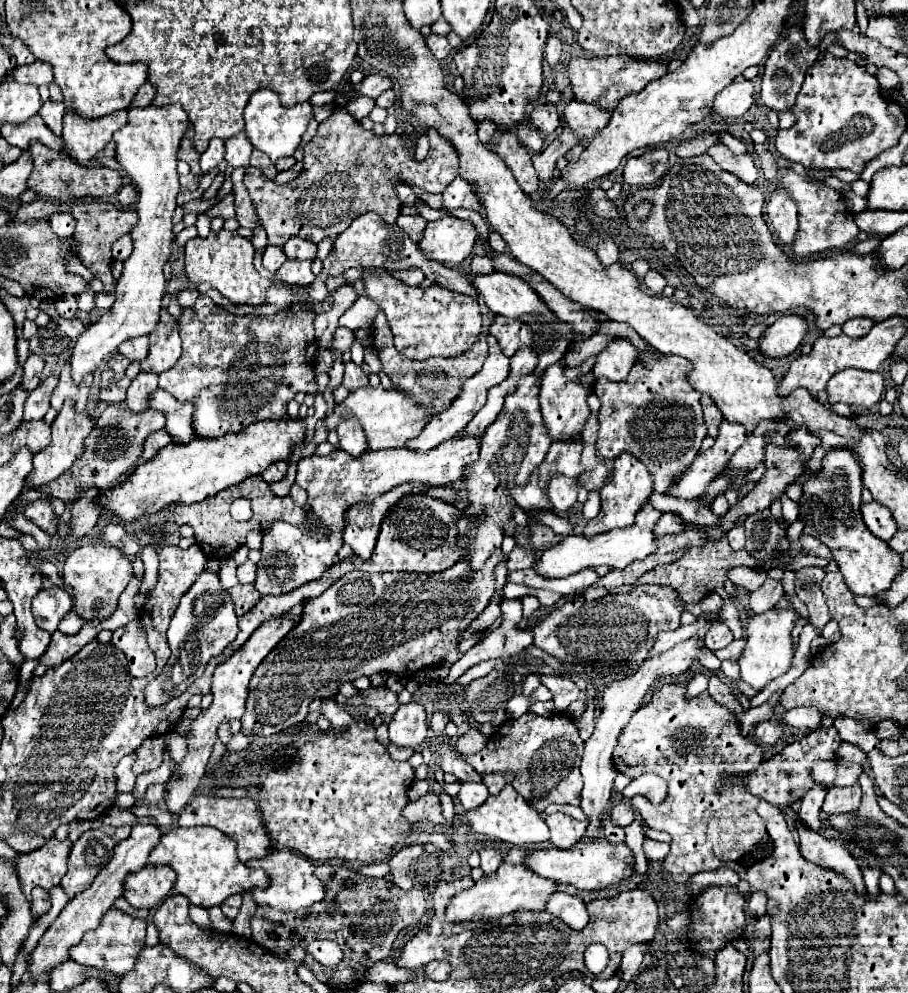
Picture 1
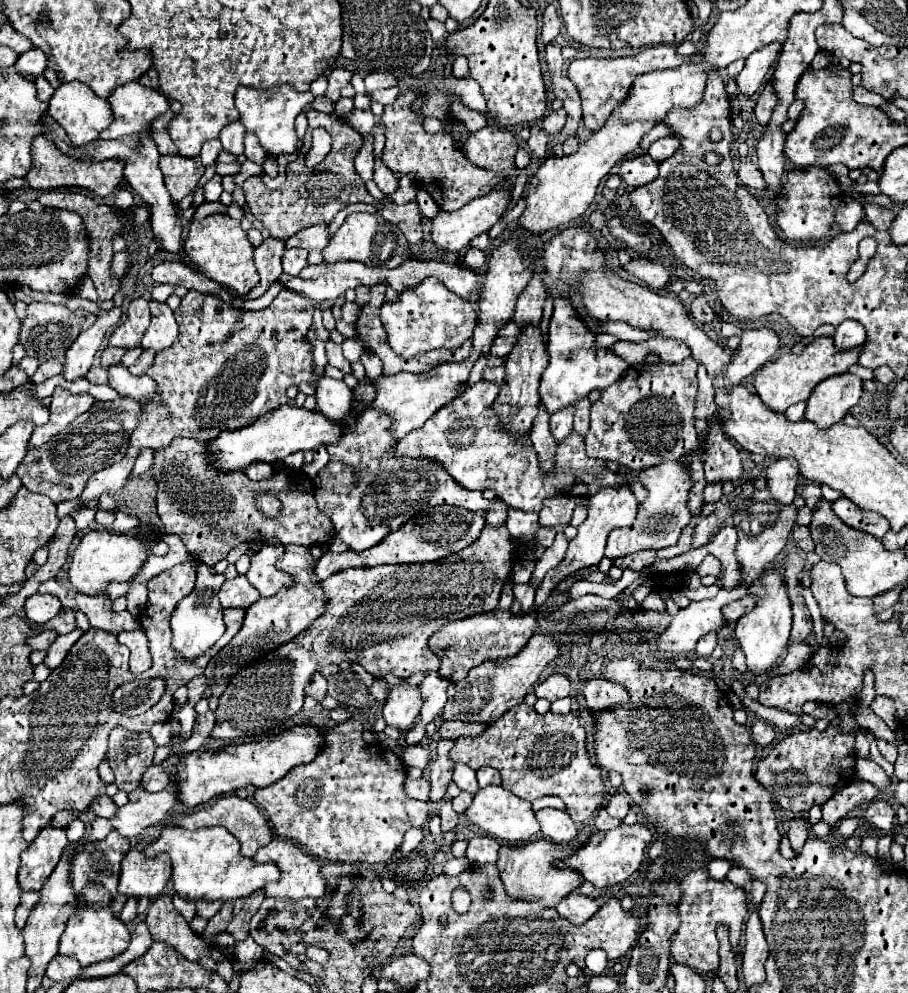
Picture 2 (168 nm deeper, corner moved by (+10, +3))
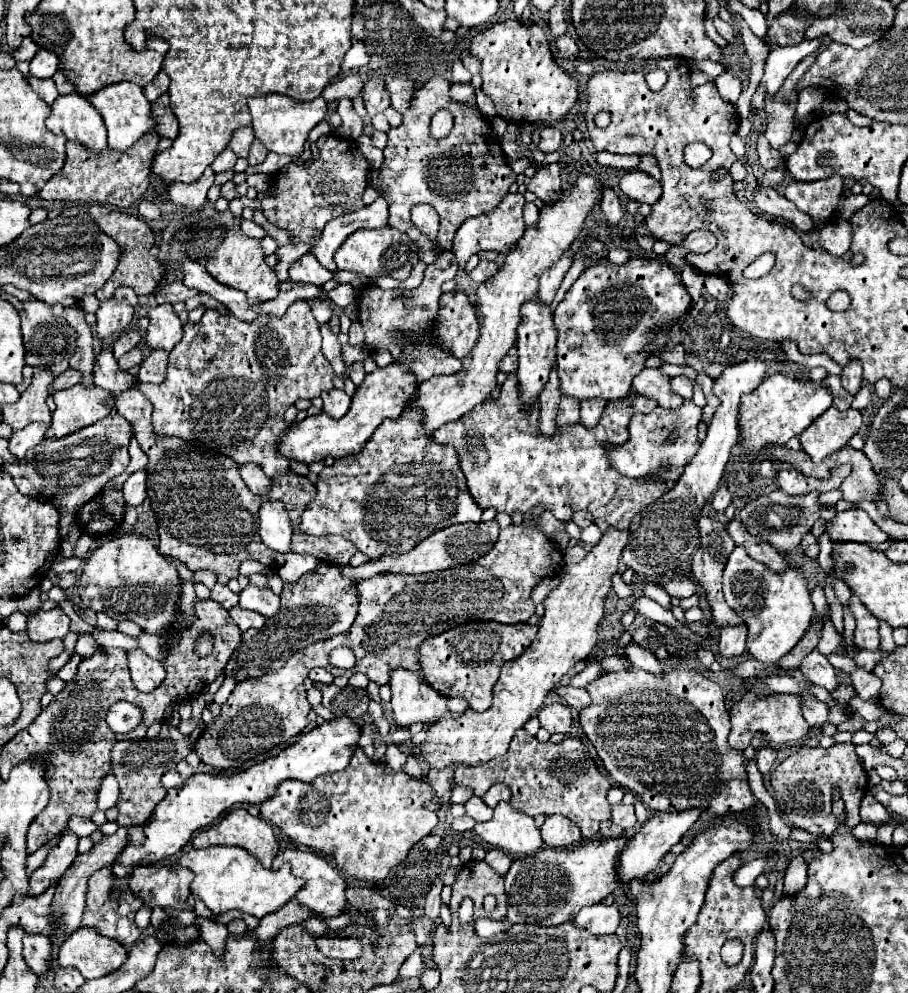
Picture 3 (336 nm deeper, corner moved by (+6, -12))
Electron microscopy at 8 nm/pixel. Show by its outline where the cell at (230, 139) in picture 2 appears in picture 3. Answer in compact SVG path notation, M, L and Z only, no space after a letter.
M251 126L239 128L239 130L233 134L233 138L231 138L231 142L229 142L229 148L237 154L237 158L247 158L249 146L251 146L253 138L255 138L255 136L253 136L253 132L251 132Z

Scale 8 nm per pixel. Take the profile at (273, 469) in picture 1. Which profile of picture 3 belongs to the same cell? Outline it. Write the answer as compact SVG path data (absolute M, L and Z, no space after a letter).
M243 464L243 466L239 466L239 472L253 494L259 494L259 496L269 494L271 478L267 478L265 472L257 464Z

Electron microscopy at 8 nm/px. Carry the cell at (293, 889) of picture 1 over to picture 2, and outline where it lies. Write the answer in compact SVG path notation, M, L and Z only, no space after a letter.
M273 839L269 845L261 847L257 851L257 855L253 857L257 863L275 863L281 869L281 879L277 883L271 883L265 887L265 895L267 897L275 897L275 899L293 899L299 901L303 897L323 897L325 889L327 889L327 879L321 875L321 861L311 857L309 853L305 853L299 845L295 845L293 841L285 841L285 839Z

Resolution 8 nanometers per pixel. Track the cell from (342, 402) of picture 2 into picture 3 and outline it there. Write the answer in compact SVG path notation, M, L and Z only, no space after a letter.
M337 388L323 394L321 398L323 398L323 412L327 412L333 420L343 418L351 404L351 398L345 394L345 390L337 390Z

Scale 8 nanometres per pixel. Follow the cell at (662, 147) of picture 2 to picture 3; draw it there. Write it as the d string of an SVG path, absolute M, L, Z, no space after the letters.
M641 156L641 162L639 162L639 170L647 172L649 176L653 176L655 180L661 180L661 170L659 170L659 164L653 156Z

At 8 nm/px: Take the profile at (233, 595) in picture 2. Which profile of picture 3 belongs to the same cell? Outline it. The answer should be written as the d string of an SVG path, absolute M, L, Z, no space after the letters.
M233 606L229 610L229 616L235 620L235 624L241 628L241 632L245 632L247 628L261 628L265 624L265 618L259 612L245 610L241 606Z

